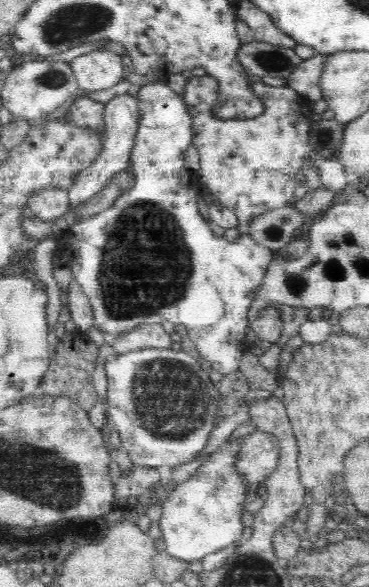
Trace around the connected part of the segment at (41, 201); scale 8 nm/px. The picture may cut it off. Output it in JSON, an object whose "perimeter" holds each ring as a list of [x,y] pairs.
{"perimeter":[[[41,189],[29,197],[27,207],[35,218],[42,221],[53,221],[62,217],[70,209],[68,191],[64,189]]]}

